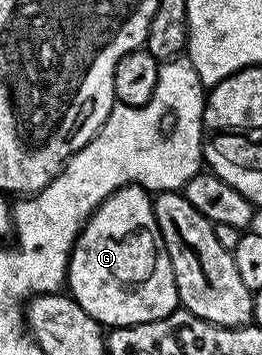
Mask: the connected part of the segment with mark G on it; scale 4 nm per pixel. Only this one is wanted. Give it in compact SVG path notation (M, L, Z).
M122 186L93 211L71 249L65 286L104 328L145 324L180 309L173 264L157 228L152 195L144 187Z

